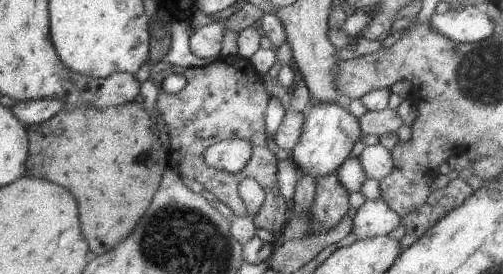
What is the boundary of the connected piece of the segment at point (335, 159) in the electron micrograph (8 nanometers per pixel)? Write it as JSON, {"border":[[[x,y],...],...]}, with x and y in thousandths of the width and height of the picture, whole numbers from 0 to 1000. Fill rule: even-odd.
{"border":[[[624,376],[620,401],[608,420],[590,529],[575,555],[579,584],[590,613],[604,620],[626,653],[640,650],[676,613],[694,573],[718,485],[712,434],[692,405],[686,376],[682,383]]]}

